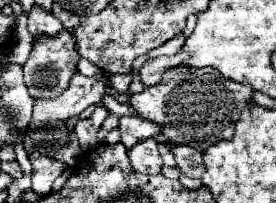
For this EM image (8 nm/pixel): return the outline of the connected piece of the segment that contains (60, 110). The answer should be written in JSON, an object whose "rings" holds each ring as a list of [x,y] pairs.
{"rings":[[[76,73],[70,79],[68,89],[56,99],[36,99],[36,107],[28,131],[36,131],[54,121],[66,121],[70,117],[78,117],[88,105],[100,103],[108,83],[110,83],[108,77],[96,79]]]}

